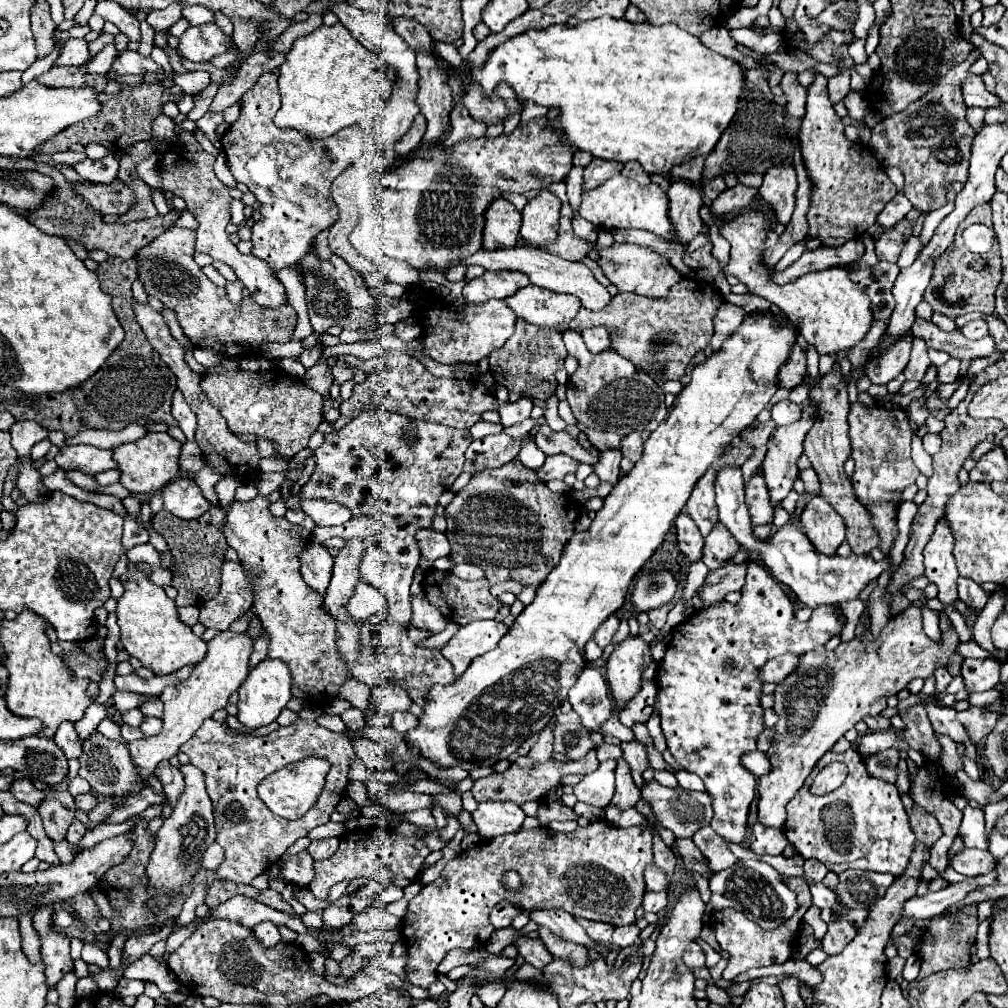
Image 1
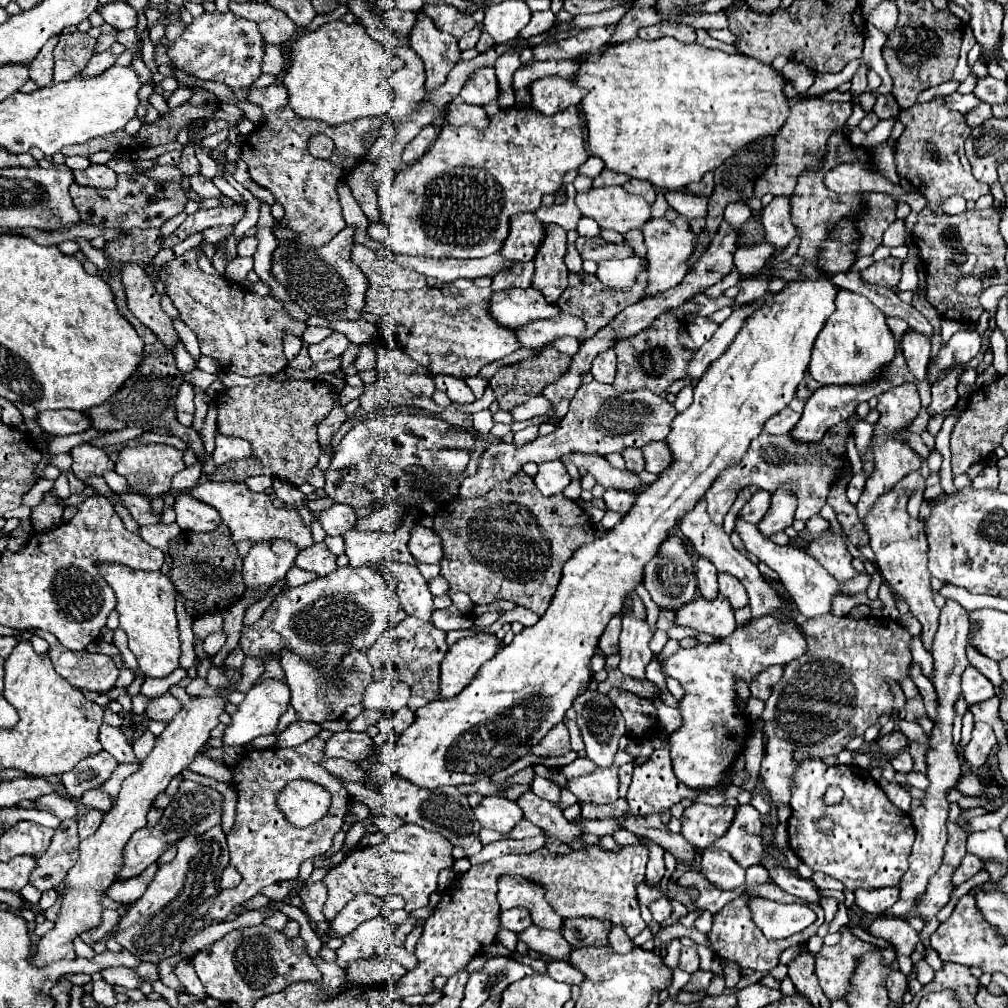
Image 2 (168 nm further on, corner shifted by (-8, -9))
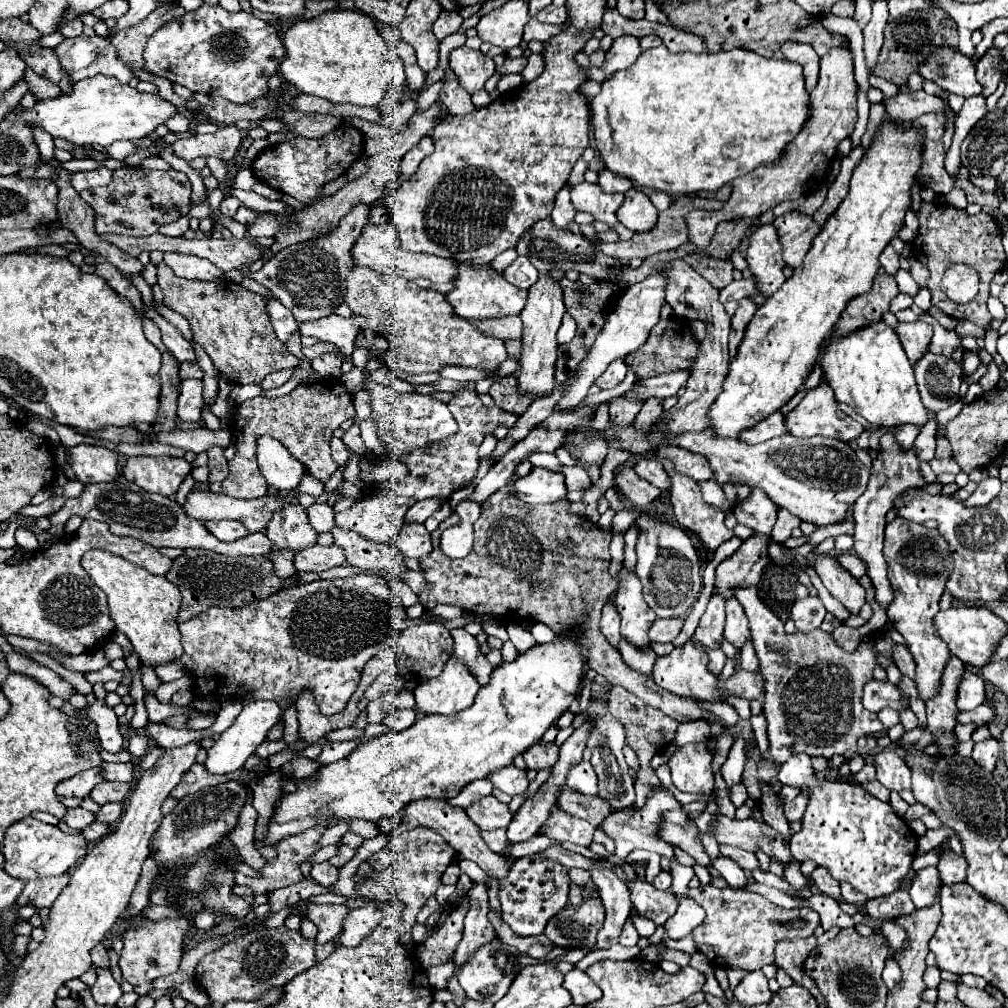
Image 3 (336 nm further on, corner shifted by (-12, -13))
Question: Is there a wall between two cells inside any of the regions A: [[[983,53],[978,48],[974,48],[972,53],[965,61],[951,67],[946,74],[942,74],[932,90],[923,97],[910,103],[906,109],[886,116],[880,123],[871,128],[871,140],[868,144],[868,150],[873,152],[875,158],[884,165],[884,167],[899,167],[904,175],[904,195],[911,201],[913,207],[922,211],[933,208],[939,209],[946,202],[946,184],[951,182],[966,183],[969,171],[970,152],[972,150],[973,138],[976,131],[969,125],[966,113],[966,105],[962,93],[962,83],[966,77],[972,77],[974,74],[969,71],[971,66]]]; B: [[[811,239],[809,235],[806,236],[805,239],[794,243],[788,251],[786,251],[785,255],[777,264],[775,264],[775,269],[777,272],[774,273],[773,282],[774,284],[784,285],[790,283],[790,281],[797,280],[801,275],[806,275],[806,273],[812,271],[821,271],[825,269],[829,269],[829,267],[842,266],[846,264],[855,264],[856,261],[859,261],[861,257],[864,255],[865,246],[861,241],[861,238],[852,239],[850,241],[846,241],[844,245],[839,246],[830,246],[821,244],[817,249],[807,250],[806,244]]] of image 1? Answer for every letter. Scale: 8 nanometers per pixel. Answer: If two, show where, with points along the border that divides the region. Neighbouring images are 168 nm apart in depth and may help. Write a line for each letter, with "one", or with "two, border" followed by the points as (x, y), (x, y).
A: one
B: two, border (807, 250), (783, 270), (777, 272)

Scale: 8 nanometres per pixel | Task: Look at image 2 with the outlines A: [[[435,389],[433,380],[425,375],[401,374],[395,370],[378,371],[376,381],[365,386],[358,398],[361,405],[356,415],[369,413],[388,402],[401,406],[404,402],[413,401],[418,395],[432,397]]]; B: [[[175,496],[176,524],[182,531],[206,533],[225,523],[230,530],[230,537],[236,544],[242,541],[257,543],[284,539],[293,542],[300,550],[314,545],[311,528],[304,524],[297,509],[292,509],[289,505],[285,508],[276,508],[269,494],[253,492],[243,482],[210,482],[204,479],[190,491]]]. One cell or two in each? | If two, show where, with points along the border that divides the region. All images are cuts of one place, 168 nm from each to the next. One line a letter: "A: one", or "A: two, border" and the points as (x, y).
A: one
B: two, border (190, 491), (189, 493), (193, 497), (208, 503), (219, 514), (222, 522)

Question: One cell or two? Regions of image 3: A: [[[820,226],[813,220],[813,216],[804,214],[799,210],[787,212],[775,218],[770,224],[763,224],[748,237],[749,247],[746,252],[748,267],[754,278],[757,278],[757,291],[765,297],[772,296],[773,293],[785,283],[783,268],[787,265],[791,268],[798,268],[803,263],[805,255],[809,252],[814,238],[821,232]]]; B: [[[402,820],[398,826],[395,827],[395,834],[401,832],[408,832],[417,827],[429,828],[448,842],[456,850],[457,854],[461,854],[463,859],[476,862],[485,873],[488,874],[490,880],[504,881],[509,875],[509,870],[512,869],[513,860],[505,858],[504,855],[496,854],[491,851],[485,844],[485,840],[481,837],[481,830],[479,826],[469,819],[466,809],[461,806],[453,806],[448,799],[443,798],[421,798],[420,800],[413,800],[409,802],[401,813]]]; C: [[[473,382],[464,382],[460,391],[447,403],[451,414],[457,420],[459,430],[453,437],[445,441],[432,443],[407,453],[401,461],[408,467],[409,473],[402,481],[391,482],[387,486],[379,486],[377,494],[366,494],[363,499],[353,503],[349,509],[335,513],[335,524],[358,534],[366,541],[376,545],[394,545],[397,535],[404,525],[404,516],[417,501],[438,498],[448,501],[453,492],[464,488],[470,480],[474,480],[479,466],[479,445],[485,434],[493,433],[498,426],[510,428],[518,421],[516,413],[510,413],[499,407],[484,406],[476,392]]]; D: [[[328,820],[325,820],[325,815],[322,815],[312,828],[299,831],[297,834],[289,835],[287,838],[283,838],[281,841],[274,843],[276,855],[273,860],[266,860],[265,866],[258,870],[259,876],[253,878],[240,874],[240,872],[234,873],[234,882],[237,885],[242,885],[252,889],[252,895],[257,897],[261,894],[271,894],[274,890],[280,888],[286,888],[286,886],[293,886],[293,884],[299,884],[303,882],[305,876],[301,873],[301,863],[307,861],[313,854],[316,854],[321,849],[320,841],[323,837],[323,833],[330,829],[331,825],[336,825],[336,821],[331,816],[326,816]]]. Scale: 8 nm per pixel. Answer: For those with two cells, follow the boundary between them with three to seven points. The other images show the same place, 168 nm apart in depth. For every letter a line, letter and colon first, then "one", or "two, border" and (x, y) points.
A: two, border (774, 222), (782, 245), (783, 261), (786, 264)
B: one
C: one
D: one

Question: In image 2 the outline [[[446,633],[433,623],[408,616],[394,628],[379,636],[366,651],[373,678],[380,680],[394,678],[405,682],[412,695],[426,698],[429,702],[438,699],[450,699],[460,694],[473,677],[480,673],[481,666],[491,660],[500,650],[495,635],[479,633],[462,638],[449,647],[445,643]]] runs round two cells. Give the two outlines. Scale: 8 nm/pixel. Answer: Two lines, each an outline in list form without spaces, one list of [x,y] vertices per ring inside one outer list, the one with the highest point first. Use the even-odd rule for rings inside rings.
[[[408,616],[394,628],[379,636],[366,651],[370,666],[373,667],[373,678],[380,680],[394,678],[405,682],[412,695],[426,698],[429,702],[440,699],[439,677],[440,664],[448,651],[445,643],[446,633],[436,628],[433,623]]]
[[[486,633],[462,638],[449,647],[440,664],[440,699],[450,699],[460,694],[500,647],[495,635]]]

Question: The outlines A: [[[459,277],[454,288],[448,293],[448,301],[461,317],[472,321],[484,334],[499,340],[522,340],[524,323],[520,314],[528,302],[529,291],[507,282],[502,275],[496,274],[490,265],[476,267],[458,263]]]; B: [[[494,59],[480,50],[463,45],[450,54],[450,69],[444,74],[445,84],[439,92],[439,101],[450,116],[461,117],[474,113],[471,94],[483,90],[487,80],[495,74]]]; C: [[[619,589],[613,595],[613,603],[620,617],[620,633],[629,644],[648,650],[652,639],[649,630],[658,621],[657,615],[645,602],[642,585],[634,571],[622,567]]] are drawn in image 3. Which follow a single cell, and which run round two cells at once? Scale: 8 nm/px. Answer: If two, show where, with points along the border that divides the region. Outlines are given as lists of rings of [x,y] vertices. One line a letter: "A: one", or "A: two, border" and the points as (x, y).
A: two, border (519, 315), (505, 315), (492, 317), (488, 320), (472, 321)
B: two, border (450, 68), (460, 85), (470, 95)
C: one

